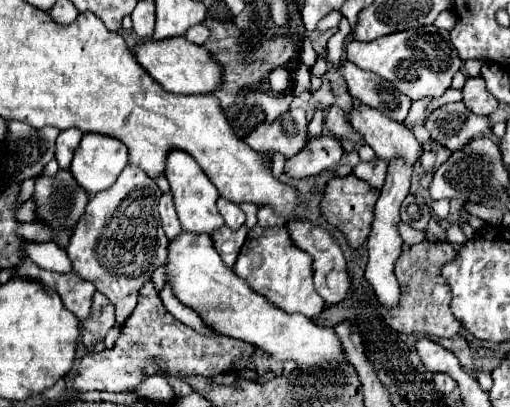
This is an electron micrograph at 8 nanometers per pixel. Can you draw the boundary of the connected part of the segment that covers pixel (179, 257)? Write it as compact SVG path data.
M181 230L175 240L169 240L165 278L175 298L195 310L203 324L215 328L223 336L231 336L261 348L275 360L293 360L299 370L309 370L315 366L323 368L327 364L339 364L347 358L333 328L317 326L313 320L301 314L289 314L269 302L265 296L261 298L261 294L251 290L245 280L241 280L229 266L223 264L209 234Z

